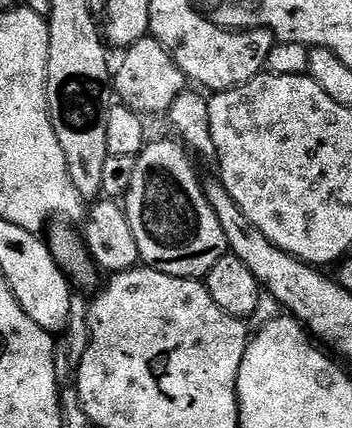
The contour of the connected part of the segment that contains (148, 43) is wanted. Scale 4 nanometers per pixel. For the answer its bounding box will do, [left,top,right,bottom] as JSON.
[112,36,188,116]

